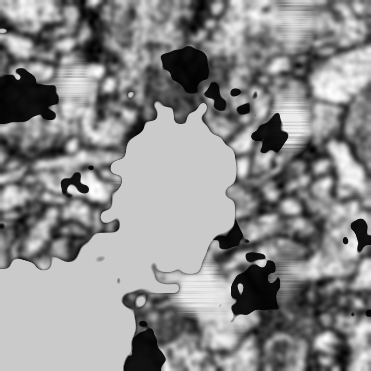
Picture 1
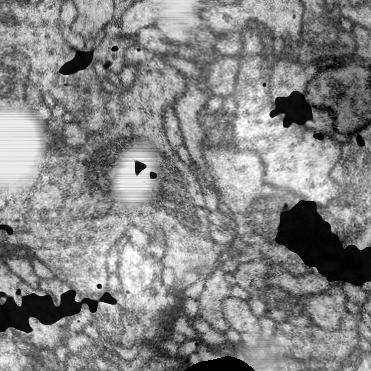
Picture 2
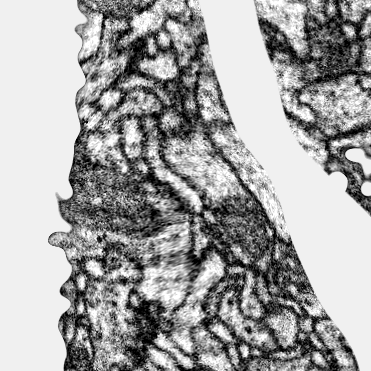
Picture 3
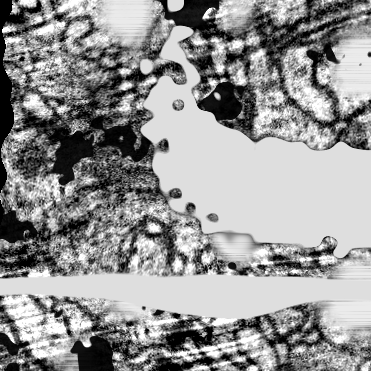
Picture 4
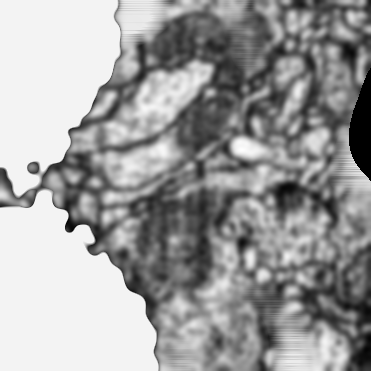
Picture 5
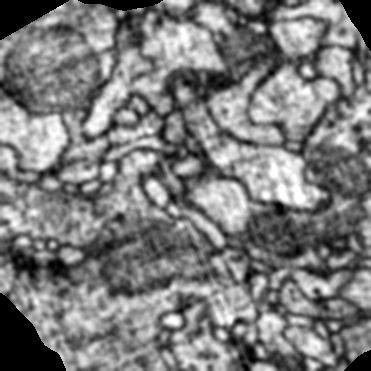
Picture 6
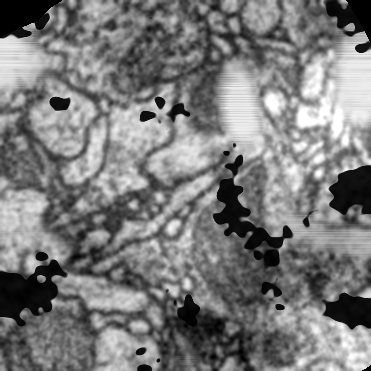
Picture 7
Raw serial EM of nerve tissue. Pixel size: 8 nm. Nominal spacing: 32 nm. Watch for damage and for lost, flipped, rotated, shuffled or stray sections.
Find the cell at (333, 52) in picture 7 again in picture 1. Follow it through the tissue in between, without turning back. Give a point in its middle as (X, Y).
(12, 197)

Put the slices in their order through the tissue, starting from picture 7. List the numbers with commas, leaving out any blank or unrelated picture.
7, 4, 2, 6, 3, 5, 1

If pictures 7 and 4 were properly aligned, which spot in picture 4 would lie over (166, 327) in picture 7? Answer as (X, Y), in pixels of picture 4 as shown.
(114, 62)

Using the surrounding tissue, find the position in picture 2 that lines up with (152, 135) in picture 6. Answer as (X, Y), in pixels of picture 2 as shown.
(194, 63)

